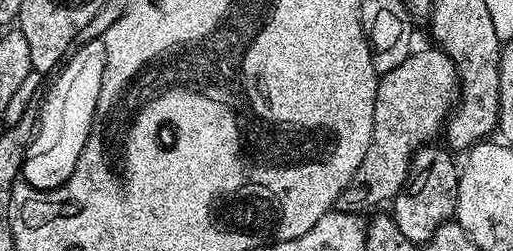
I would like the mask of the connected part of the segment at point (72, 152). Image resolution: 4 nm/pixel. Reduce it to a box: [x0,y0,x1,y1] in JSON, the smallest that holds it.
[21,38,105,190]

